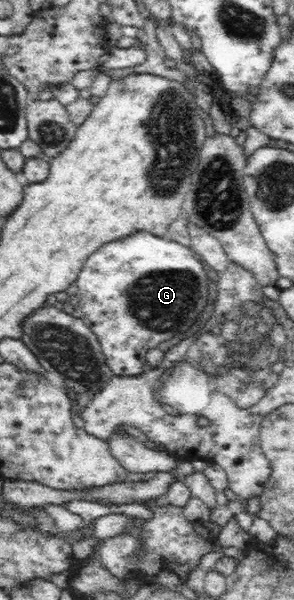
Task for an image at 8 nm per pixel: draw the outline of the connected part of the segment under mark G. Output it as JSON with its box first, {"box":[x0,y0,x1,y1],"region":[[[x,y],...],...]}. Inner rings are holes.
{"box":[76,231,210,375],"region":[[[137,231],[96,249],[81,267],[76,296],[79,297],[78,307],[83,312],[82,320],[98,337],[105,361],[114,375],[141,375],[149,349],[187,331],[207,305],[210,280],[203,263],[193,255],[190,247],[167,236]]]}

